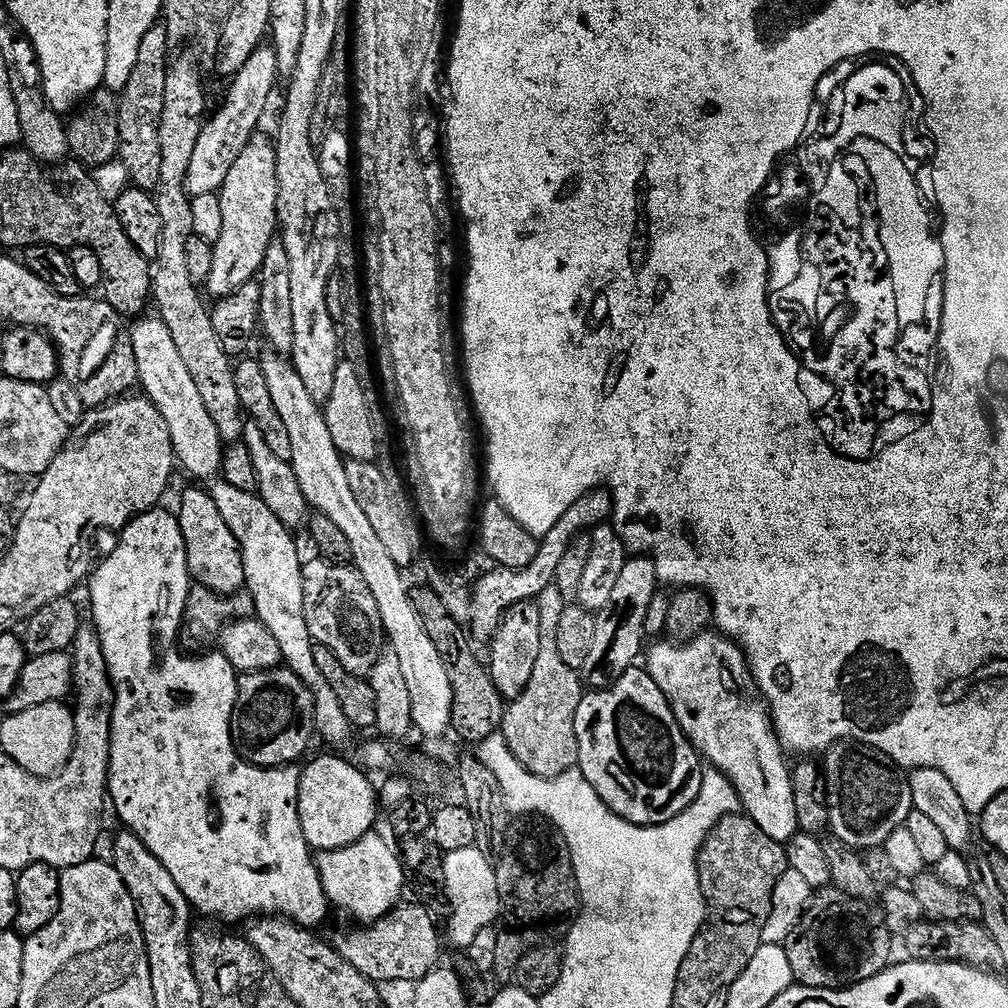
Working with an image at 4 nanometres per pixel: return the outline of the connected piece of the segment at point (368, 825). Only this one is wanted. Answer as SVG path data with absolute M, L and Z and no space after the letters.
M320 756L303 765L298 790L298 814L309 848L329 852L345 848L373 831L378 792L352 764L340 756Z

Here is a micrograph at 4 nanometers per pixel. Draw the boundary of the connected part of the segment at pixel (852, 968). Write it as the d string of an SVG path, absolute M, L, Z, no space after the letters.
M834 886L819 889L800 919L800 925L792 931L784 944L786 958L790 958L793 981L806 988L850 988L853 984L861 984L874 978L889 967L888 951L892 948L894 936L888 931L883 915L877 909L875 912L872 907L869 901L850 898Z

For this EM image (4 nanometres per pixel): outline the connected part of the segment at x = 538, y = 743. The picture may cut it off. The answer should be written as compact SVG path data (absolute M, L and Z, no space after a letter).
M553 586L542 590L534 602L538 606L542 646L538 646L538 658L534 661L534 674L530 674L530 686L526 686L524 693L504 709L502 735L506 738L506 746L525 770L535 776L553 780L579 765L574 718L586 688L581 673L566 666L566 662L562 662L562 654L558 654L558 621L562 618L566 601Z

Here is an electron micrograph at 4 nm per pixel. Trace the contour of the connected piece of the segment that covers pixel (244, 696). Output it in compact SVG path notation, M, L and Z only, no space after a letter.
M287 666L271 668L269 672L254 672L245 675L239 681L236 693L236 709L232 712L232 741L236 743L236 751L248 764L257 768L283 768L297 763L296 759L314 740L314 721L312 711L314 702L312 692Z

